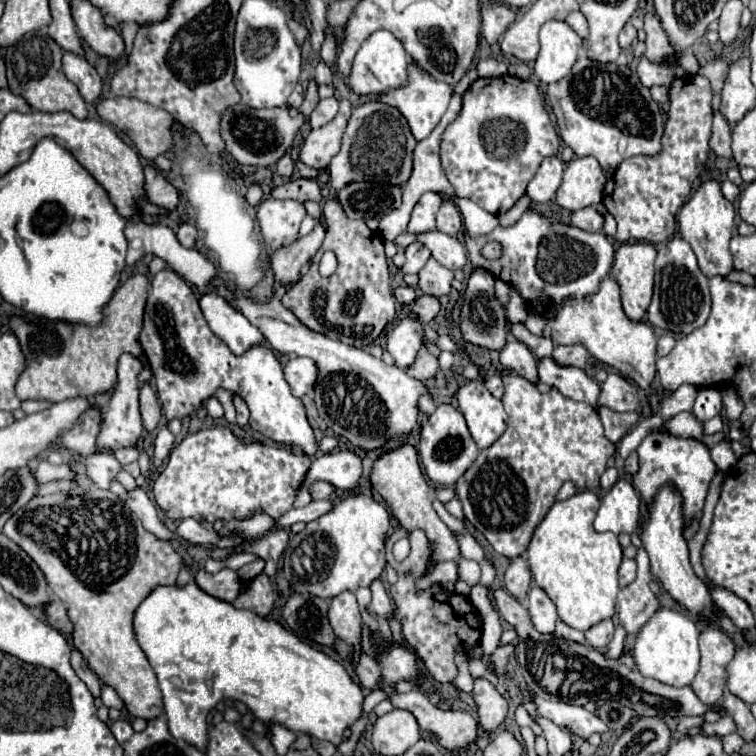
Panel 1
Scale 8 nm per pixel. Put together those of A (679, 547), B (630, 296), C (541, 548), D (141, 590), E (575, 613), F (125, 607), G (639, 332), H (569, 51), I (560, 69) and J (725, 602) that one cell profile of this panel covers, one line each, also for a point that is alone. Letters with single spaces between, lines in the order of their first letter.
A
B
C E
D F
G
H I
J

